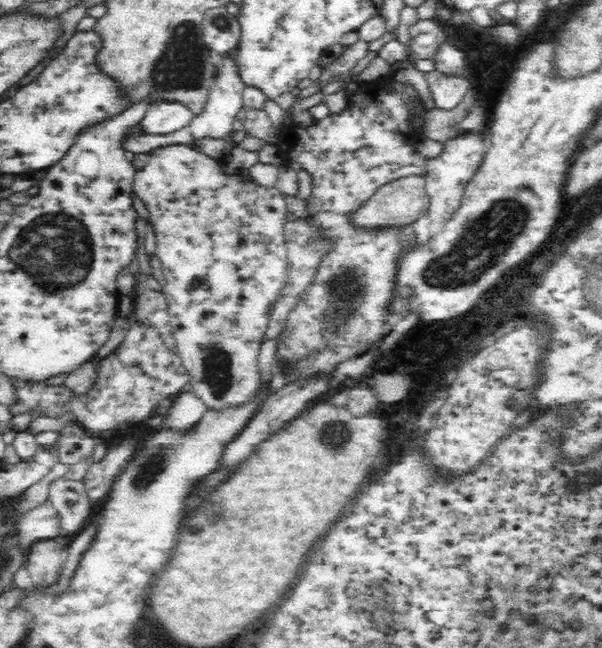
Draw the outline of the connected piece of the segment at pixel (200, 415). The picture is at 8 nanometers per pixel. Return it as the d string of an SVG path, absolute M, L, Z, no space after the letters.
M188 388L180 392L174 402L168 406L162 428L174 433L189 433L201 425L206 416L206 405L196 395L188 392Z

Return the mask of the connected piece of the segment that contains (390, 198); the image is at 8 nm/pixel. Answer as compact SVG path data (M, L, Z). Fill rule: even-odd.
M410 177L380 189L356 217L363 226L416 222L428 212L425 177Z

